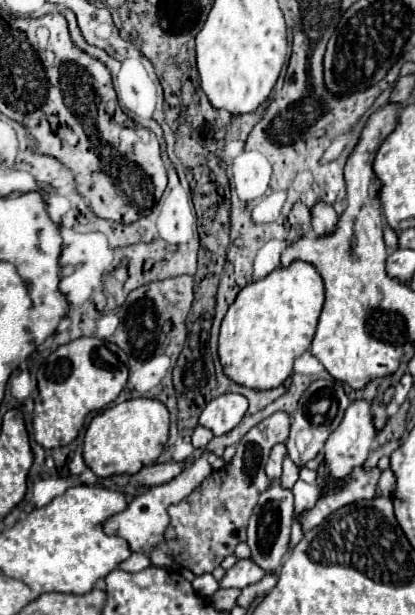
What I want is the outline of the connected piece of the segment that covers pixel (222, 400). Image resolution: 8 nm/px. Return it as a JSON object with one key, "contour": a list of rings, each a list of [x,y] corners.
{"contour":[[[223,393],[207,403],[201,413],[199,423],[209,427],[215,435],[229,433],[235,425],[241,423],[247,411],[247,399],[239,393]]]}

